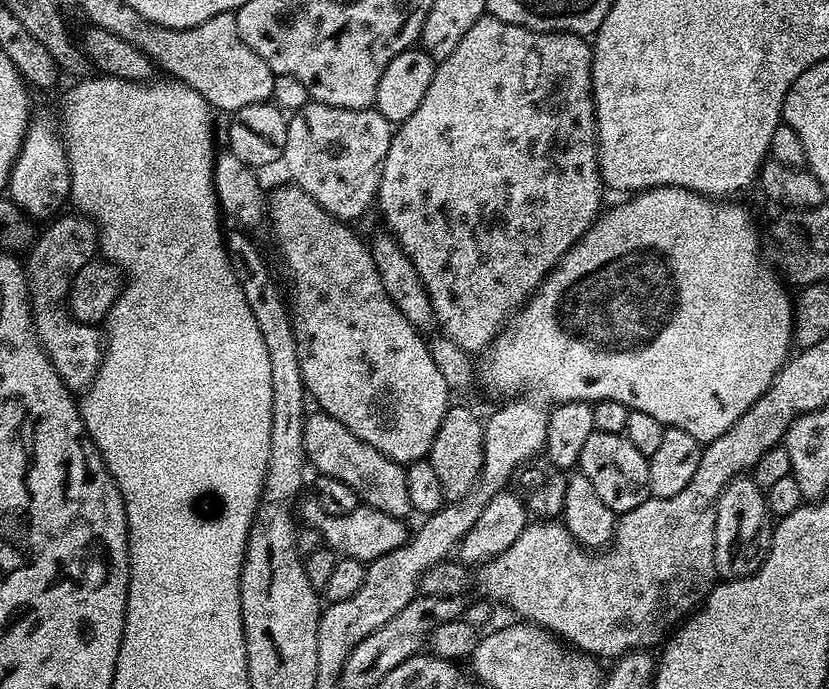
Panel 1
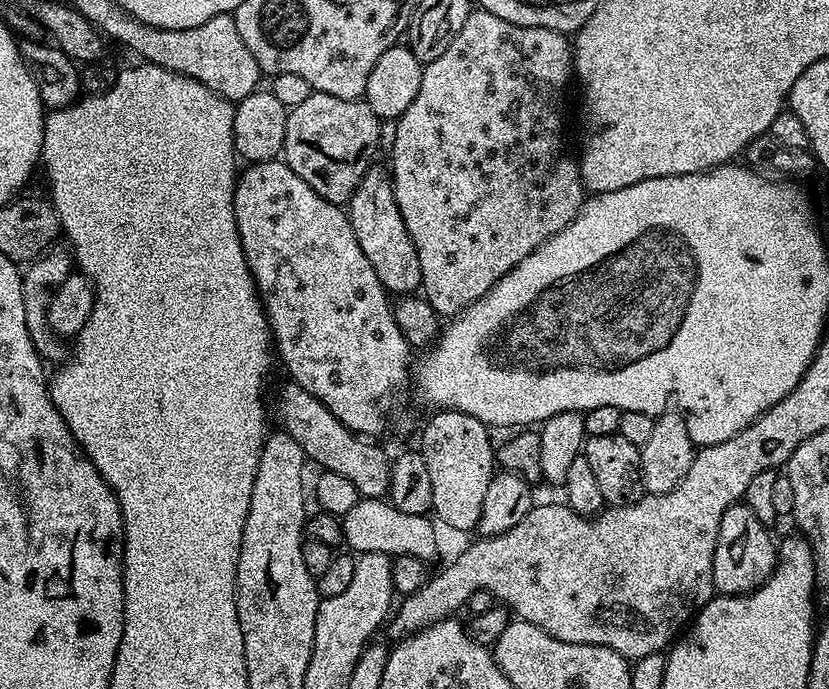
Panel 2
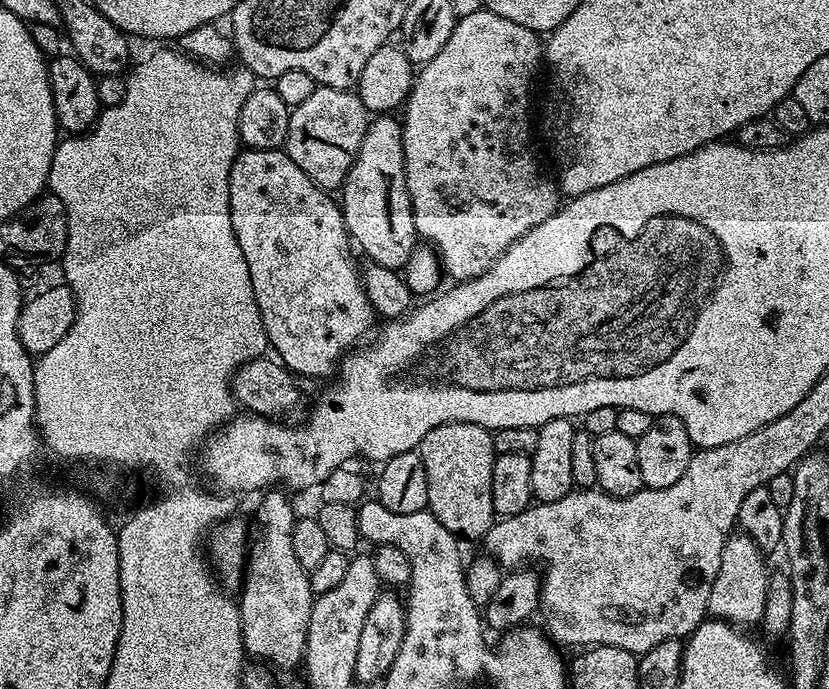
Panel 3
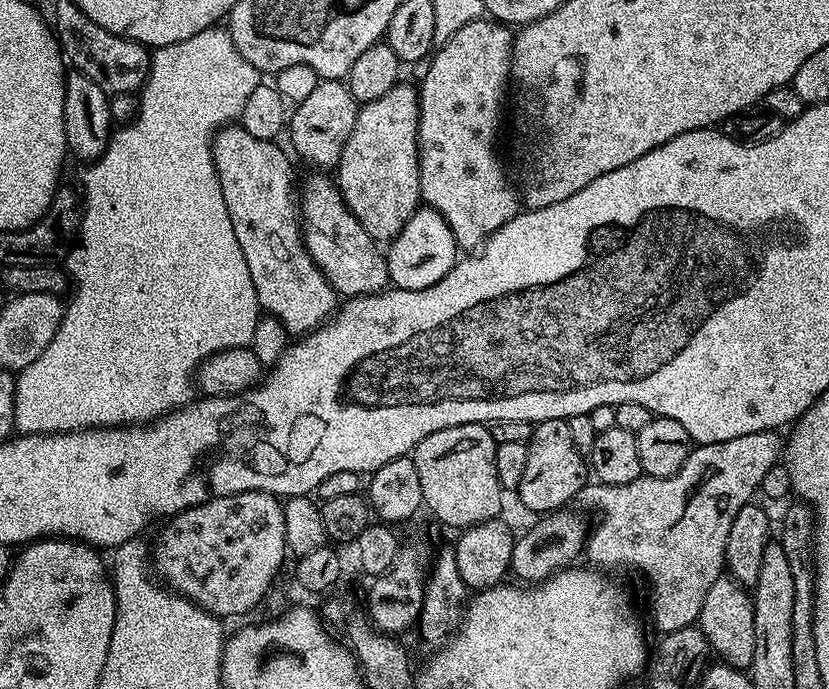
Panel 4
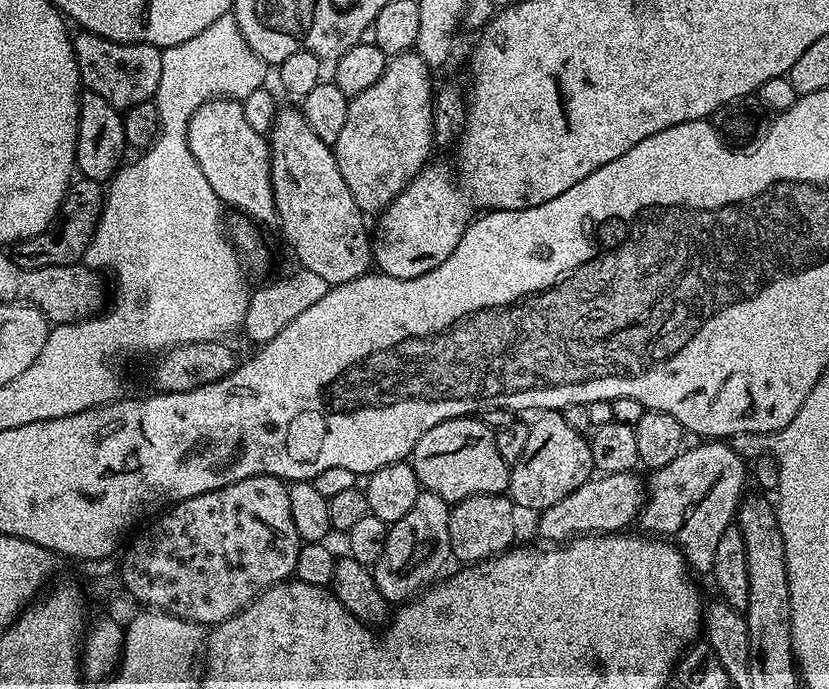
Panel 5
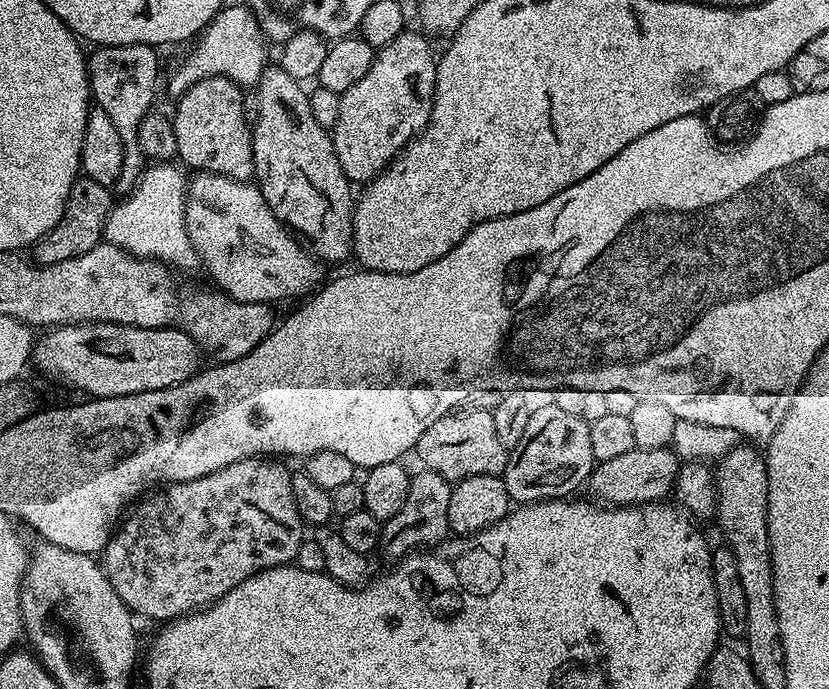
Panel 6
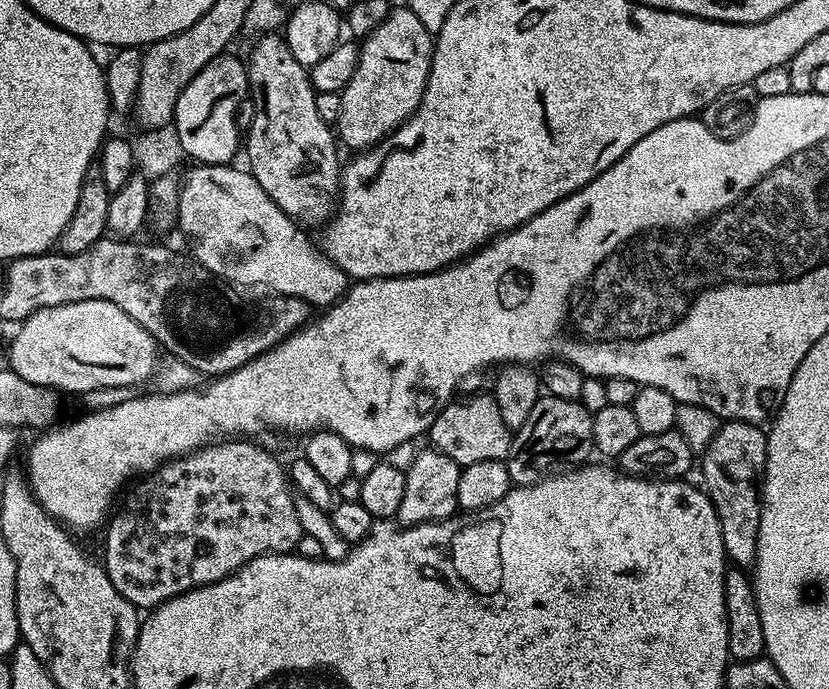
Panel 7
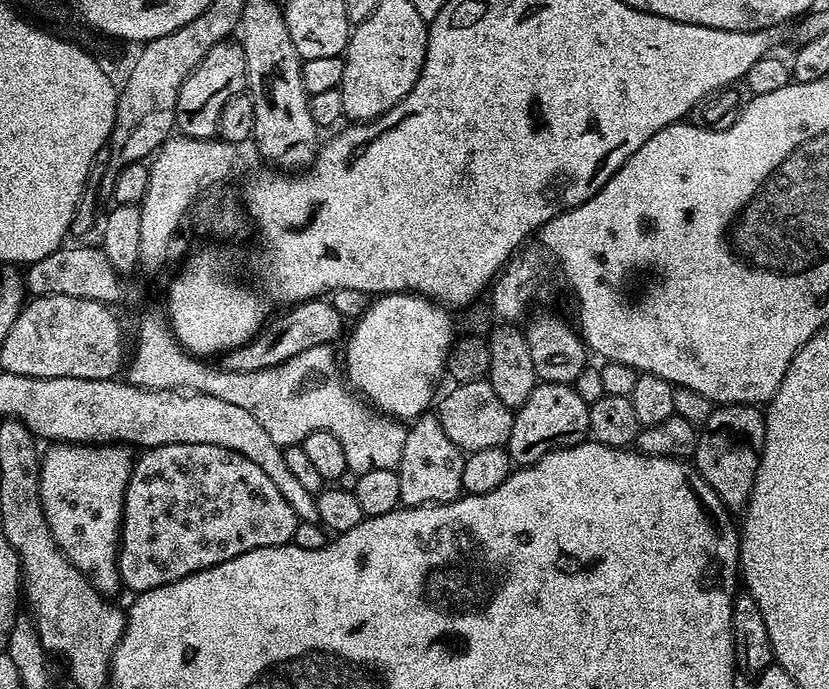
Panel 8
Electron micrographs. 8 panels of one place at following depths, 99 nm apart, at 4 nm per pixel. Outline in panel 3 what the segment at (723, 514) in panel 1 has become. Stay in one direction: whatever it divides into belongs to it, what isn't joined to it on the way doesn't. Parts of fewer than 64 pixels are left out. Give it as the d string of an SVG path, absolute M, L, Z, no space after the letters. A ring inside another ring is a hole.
M741 532L728 537L722 550L721 565L718 575L710 590L707 602L708 613L713 619L724 620L734 626L761 623L763 621L766 602L766 586L770 568L765 562L765 553L749 536Z

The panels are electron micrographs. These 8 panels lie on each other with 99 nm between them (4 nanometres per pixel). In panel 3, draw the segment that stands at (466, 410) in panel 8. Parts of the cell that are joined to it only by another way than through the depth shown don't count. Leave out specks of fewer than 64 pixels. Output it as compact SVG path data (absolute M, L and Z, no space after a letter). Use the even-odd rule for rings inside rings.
M443 424L430 430L430 434L422 438L418 451L426 466L427 511L434 513L438 522L442 522L442 526L446 526L446 530L453 532L456 537L465 541L466 539L479 541L492 529L497 519L492 501L492 475L498 453L496 447L492 445L492 432L477 424Z

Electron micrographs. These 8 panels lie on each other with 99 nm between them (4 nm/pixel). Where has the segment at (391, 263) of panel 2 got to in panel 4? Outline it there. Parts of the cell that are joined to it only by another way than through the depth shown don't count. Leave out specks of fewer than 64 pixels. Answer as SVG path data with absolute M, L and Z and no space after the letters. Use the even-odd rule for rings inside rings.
M401 82L382 98L359 105L354 130L346 138L334 176L348 209L377 242L393 240L421 207L419 125L420 93Z

